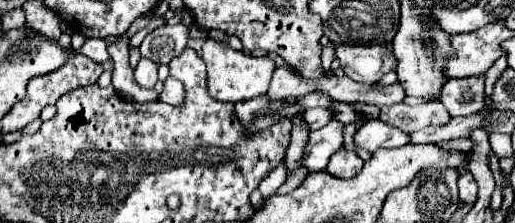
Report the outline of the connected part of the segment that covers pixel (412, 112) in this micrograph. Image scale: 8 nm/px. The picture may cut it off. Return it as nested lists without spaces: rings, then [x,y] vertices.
[[[437,100],[437,102],[427,102],[421,106],[407,106],[403,102],[391,104],[387,108],[381,108],[379,118],[403,132],[415,132],[429,124],[435,124],[435,126],[445,124],[451,116],[443,108],[443,104]]]

